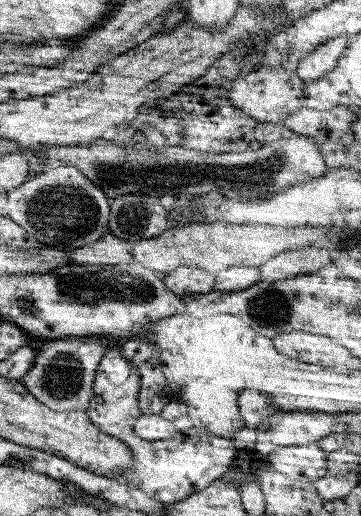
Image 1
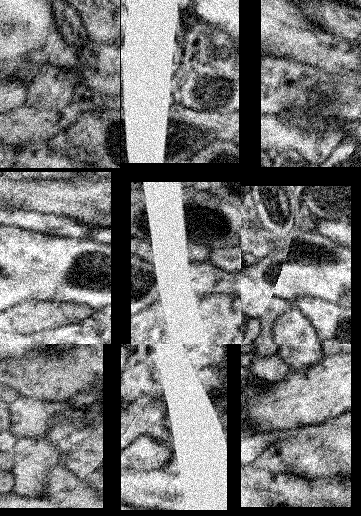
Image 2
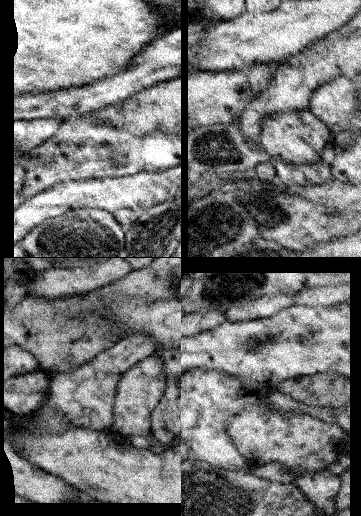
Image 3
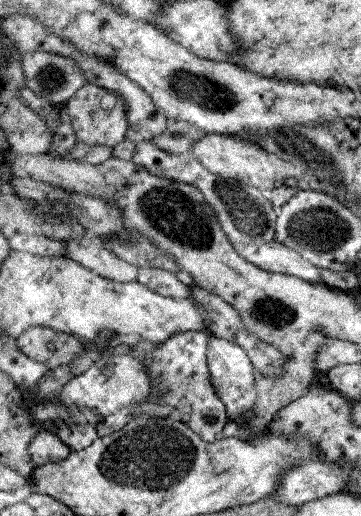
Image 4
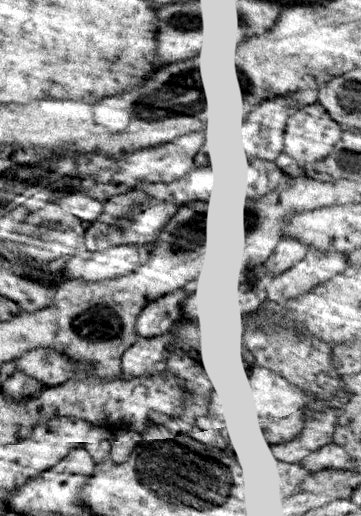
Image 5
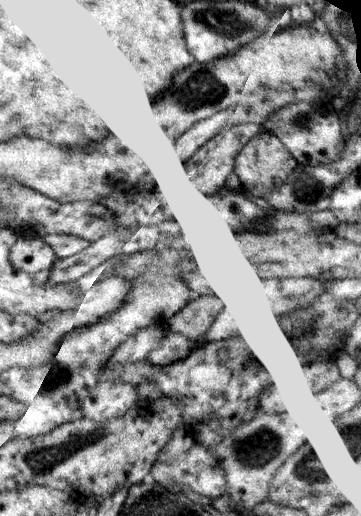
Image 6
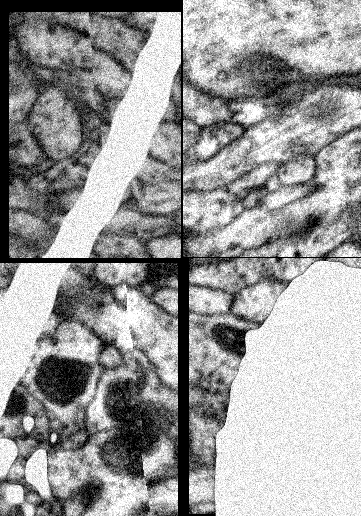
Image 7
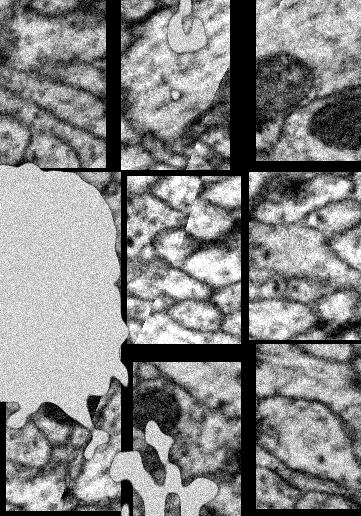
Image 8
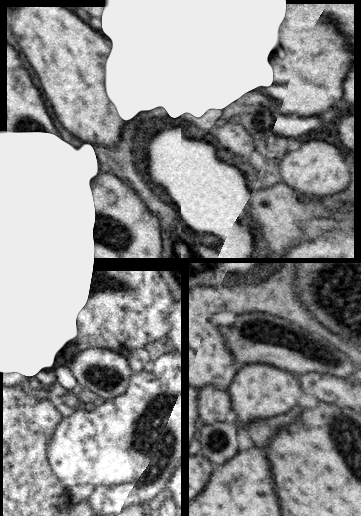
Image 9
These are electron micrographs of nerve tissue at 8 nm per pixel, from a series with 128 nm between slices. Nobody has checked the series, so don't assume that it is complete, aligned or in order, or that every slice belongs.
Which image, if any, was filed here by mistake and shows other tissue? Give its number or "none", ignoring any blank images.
9

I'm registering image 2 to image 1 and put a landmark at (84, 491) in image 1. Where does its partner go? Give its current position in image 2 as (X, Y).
(322, 434)

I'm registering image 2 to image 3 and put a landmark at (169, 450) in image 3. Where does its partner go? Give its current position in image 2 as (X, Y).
(257, 373)

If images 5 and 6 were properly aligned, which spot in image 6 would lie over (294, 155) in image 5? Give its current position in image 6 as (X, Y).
(242, 179)

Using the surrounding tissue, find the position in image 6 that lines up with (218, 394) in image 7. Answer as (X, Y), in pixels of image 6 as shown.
(105, 492)

